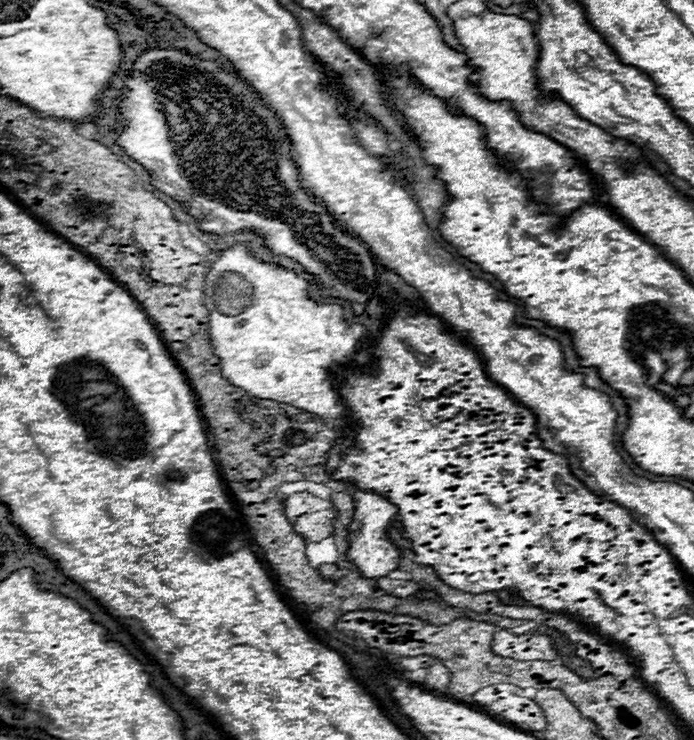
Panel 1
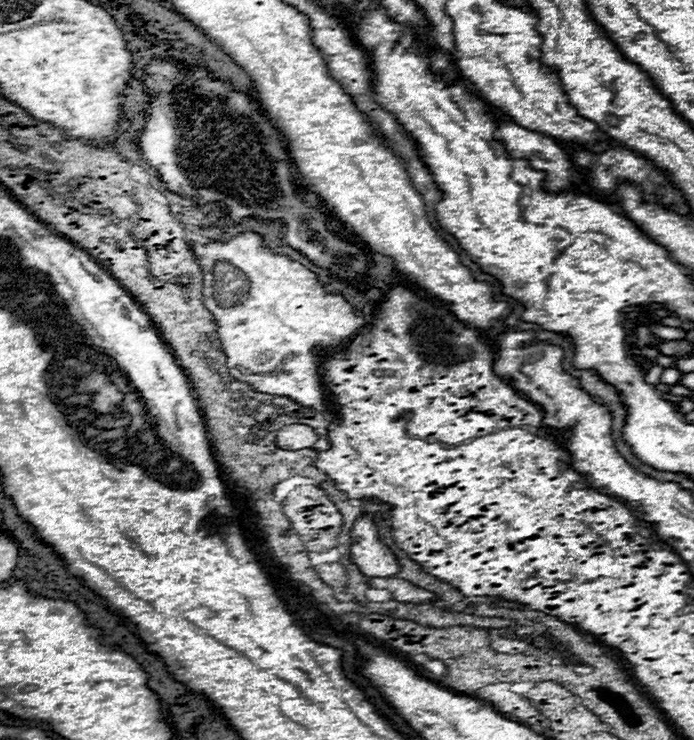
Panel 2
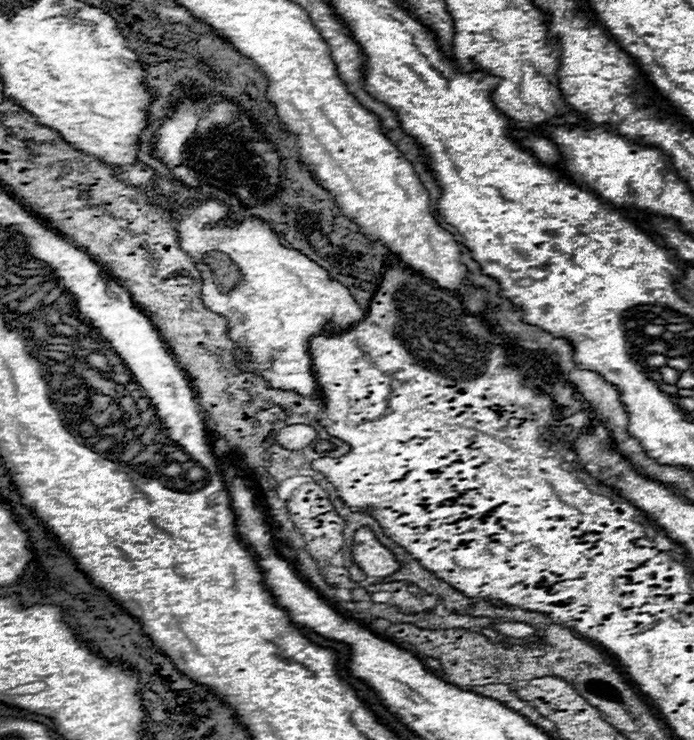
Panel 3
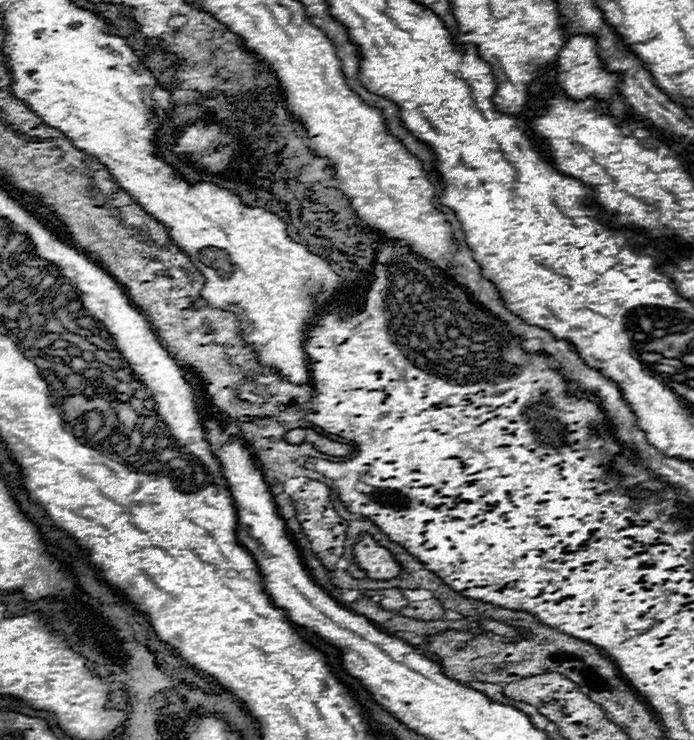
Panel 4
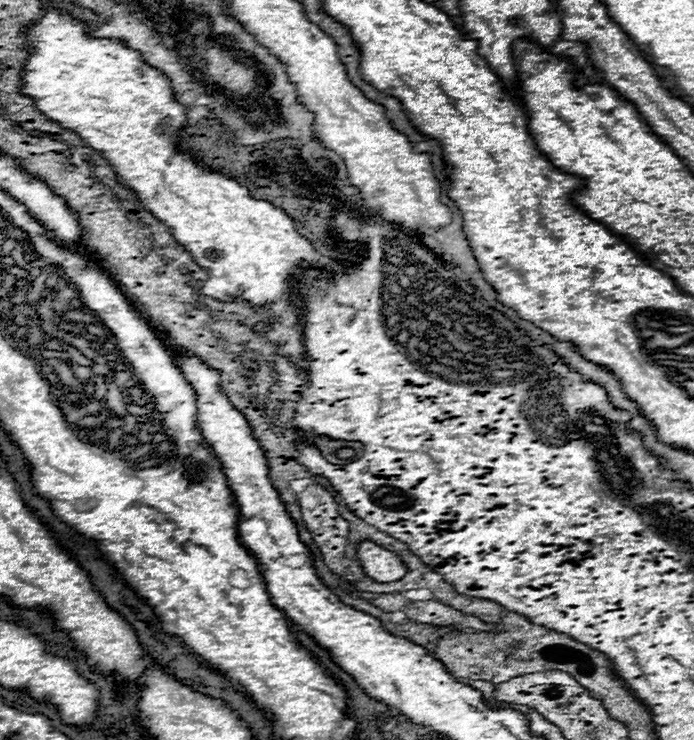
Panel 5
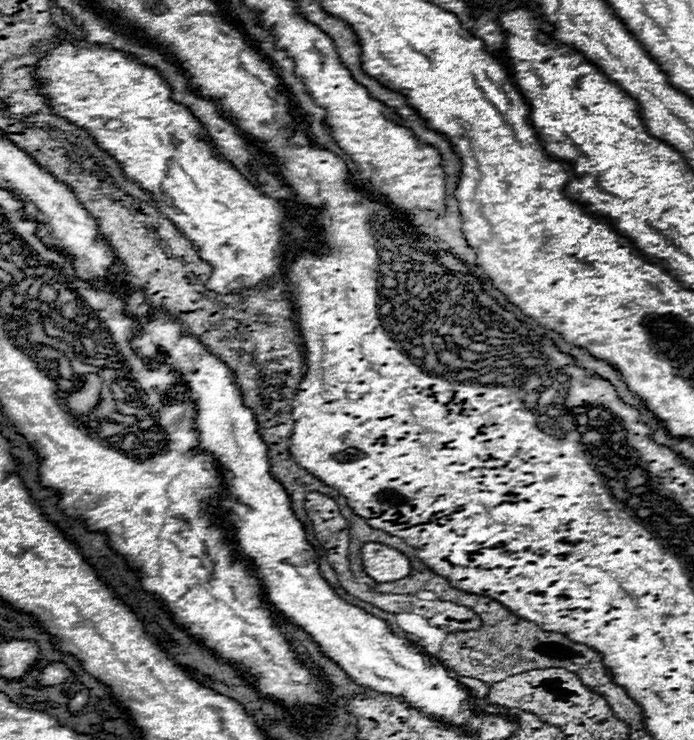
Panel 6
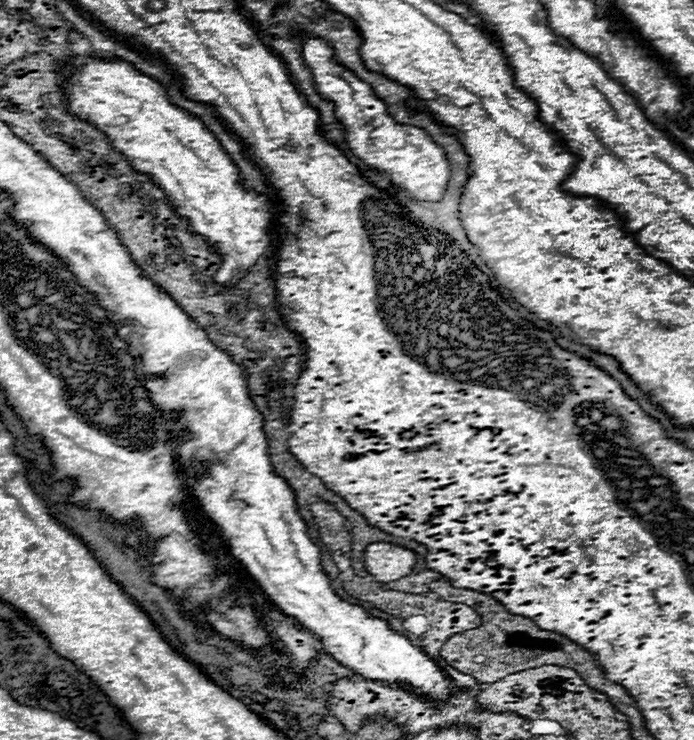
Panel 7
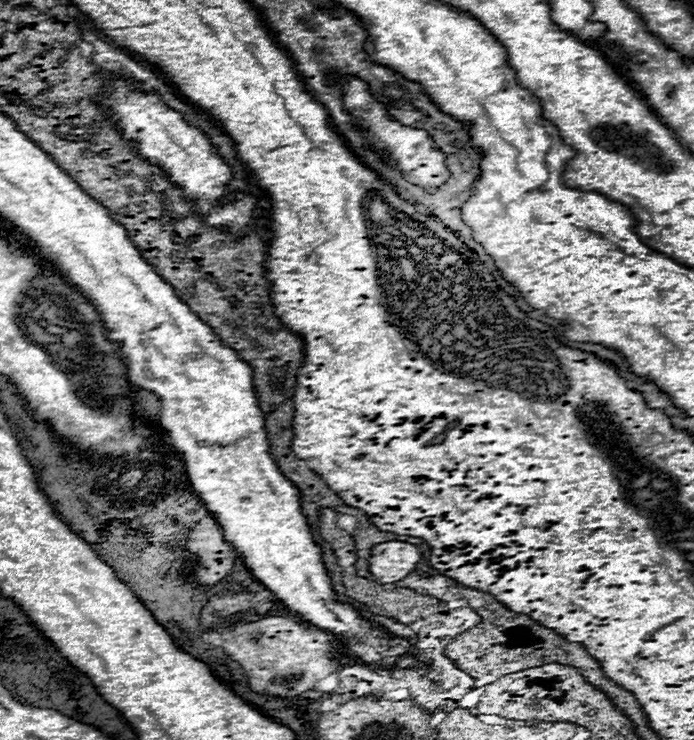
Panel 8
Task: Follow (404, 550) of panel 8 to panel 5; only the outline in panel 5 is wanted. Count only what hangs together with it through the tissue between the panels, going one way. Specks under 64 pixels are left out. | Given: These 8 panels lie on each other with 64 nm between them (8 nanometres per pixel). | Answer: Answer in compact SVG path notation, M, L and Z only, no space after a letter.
M364 540L358 546L356 556L358 556L366 576L376 582L394 582L408 572L404 562L394 552L382 548L370 540Z

